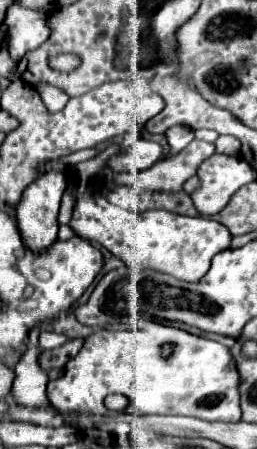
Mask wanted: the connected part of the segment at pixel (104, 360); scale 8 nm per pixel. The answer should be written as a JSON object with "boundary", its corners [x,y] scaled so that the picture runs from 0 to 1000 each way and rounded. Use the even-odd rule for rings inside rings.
{"boundary":[[[568,715],[553,733],[389,733],[358,742],[319,782],[257,808],[249,831],[187,853],[187,889],[233,920],[436,924],[436,915],[405,906],[405,889],[444,875],[482,875],[498,884],[498,906],[482,920],[732,924],[794,938],[934,938],[926,831],[887,773],[599,715]]]}

